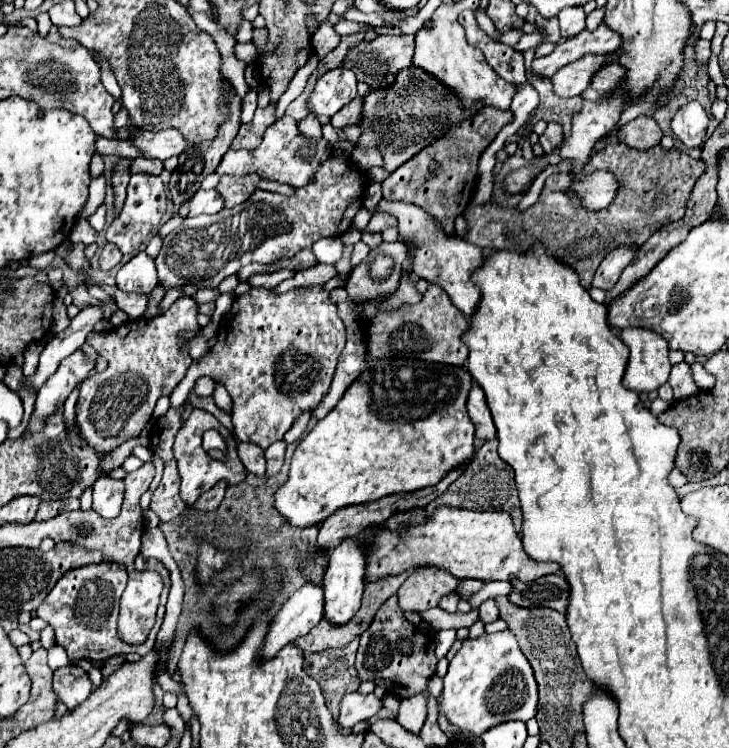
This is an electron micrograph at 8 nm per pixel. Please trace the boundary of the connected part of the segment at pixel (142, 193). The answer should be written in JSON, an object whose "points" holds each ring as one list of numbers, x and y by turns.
{"points":[[133,174,131,182,127,186,127,200,125,200,123,212,117,220,113,220,113,224,105,232,107,242,115,244,123,254,137,252,139,246,143,244,143,240,151,232,157,230,161,216,165,212,165,206,167,206,167,198,165,198,165,186,163,186,161,178,151,176,151,174]]}

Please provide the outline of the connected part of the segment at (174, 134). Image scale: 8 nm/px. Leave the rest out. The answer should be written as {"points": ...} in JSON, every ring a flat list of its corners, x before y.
{"points":[[175,128,163,130,163,132,139,132,139,136,135,140,129,140,133,146,137,146,141,150,141,154,145,158,159,158,159,160,167,160,171,156,179,156,183,154,191,144,183,138,183,134]]}

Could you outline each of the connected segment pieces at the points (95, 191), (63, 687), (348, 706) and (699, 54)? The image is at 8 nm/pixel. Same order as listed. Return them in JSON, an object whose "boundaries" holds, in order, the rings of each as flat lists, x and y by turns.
{"boundaries":[[[99,176,99,178,91,180,91,184,89,184,89,198,87,198,83,210,79,212,79,218,89,218,99,208,103,198,105,198,105,178]],[[65,666,53,672,53,688,57,698,69,708,73,710,75,706,79,706,83,700,89,698,93,684,87,678,87,672,83,672,77,666]],[[347,694,341,702,341,716,339,716,339,726,343,728,351,728,361,720,369,720,373,718,379,710,383,708,383,700,377,698,375,694]],[[697,39,694,46,695,60,700,66,706,66,711,55,711,42]]]}

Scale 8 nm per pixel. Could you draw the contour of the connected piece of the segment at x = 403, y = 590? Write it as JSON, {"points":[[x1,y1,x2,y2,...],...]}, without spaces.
{"points":[[415,570,399,588,397,596,399,596,399,608,403,612,425,612,433,606,437,606,437,602,441,600,443,594,447,592,455,592,457,588,457,578,451,578,451,574,443,574,443,570]]}

